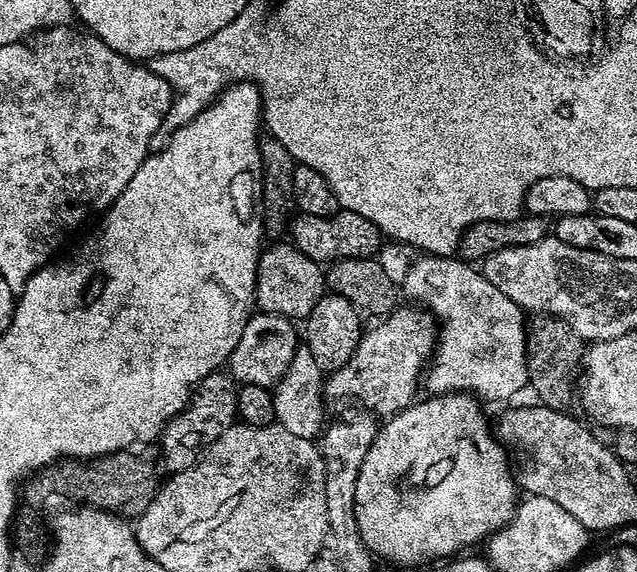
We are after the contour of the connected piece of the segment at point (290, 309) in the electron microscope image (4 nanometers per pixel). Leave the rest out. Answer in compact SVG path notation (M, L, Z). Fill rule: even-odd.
M293 243L270 245L257 255L258 272L254 278L253 304L261 312L277 313L287 319L304 319L324 289L324 269L319 262L304 255Z

